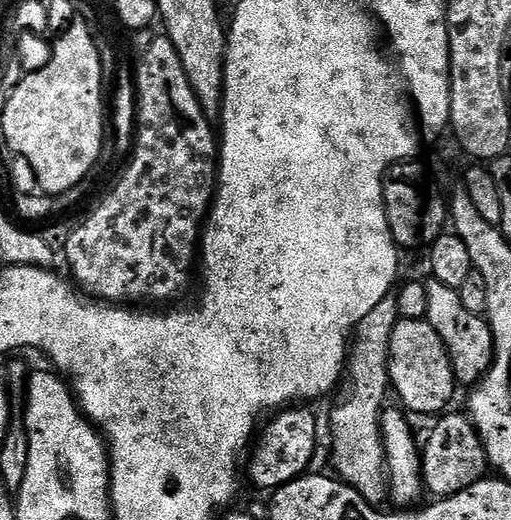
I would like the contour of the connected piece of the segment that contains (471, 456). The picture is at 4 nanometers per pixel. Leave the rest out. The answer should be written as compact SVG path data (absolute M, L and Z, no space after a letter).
M451 410L440 415L434 421L435 429L427 436L427 444L425 440L421 448L423 482L426 491L432 492L432 497L435 498L461 494L461 490L469 490L489 472L485 446L475 429L475 423L471 421L470 416L459 412Z

